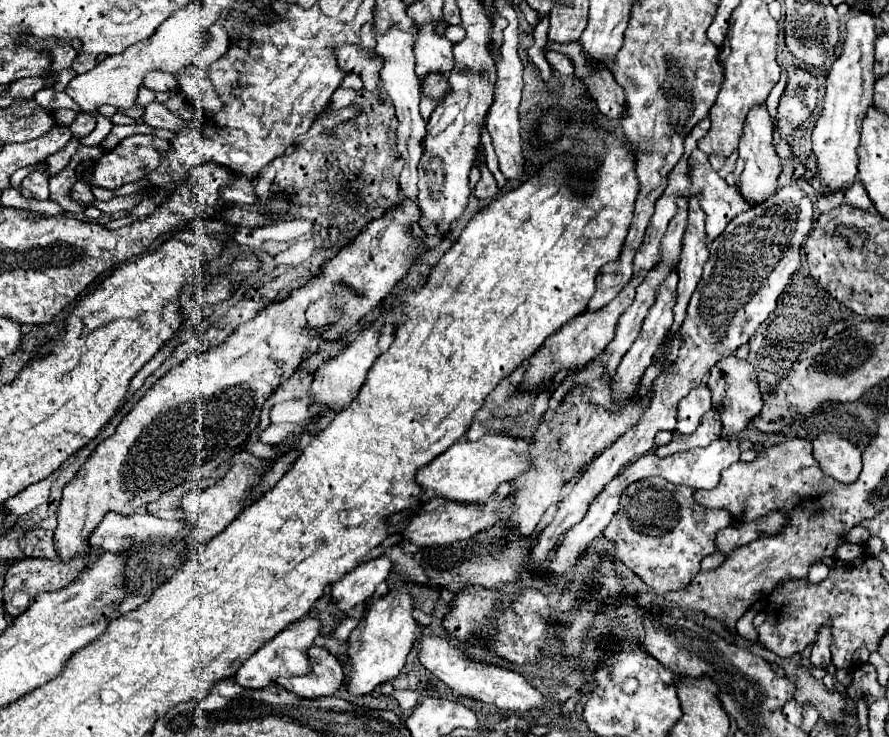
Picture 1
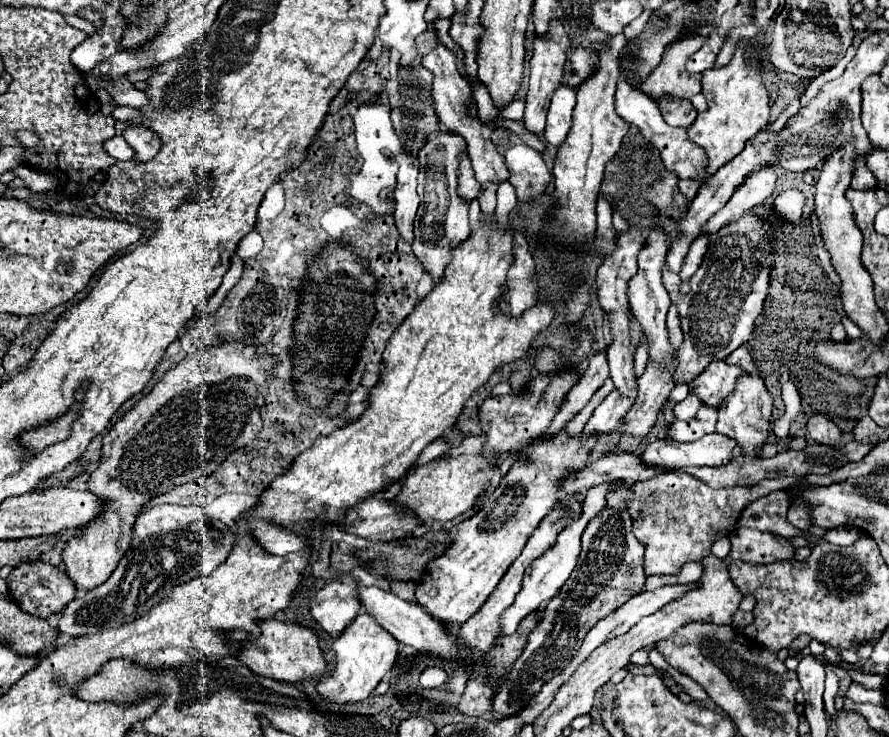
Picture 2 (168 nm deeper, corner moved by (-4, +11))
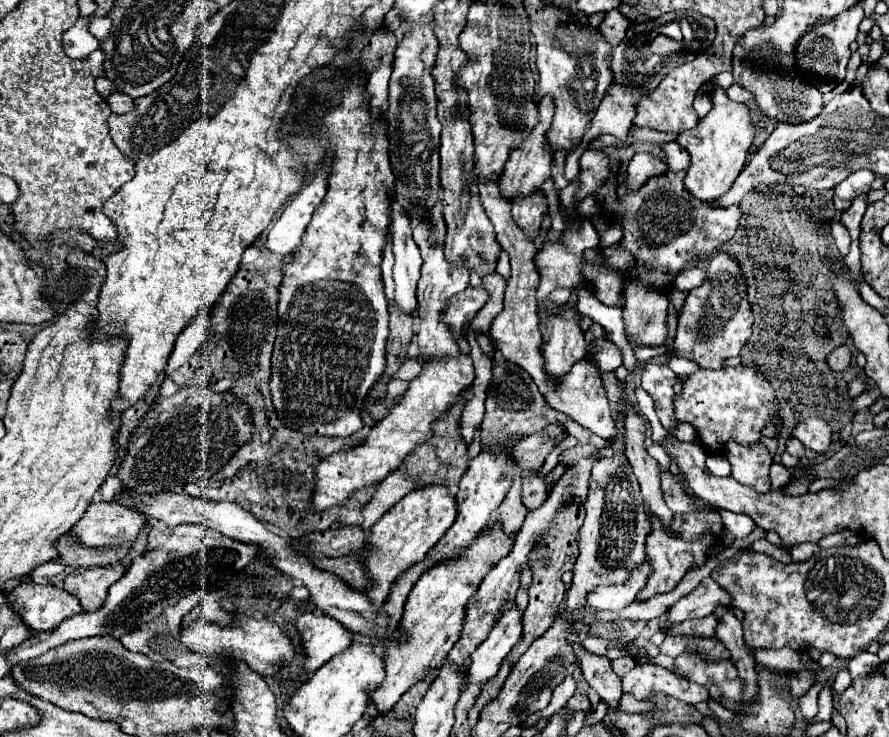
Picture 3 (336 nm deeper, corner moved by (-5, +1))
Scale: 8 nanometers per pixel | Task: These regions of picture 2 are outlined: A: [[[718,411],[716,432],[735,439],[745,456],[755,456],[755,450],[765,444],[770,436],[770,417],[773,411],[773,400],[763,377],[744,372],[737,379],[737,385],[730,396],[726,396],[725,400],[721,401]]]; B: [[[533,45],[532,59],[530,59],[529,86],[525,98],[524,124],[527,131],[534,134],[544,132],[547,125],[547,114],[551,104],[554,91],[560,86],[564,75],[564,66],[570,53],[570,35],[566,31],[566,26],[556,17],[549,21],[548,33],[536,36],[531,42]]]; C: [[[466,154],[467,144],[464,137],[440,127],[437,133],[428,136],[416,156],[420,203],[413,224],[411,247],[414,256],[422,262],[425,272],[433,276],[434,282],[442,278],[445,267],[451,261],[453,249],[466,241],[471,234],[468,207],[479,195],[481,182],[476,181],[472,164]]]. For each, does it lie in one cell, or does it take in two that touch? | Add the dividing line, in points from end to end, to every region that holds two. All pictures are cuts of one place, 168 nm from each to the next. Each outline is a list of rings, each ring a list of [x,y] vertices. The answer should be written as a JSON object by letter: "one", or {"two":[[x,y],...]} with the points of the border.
{"A":"one","B":"one","C":{"two":[[465,155],[458,160],[457,193],[469,202]]}}

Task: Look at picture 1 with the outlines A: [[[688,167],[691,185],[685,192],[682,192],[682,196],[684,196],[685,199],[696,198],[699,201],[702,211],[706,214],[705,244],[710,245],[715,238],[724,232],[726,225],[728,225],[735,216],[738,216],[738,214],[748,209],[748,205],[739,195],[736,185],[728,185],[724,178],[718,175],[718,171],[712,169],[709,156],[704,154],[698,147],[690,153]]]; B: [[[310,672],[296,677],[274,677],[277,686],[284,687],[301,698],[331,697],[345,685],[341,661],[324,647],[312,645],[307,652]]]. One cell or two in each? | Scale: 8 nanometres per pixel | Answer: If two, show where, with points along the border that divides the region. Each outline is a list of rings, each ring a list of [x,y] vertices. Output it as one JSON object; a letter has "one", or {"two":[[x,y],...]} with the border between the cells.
{"A":"one","B":"one"}

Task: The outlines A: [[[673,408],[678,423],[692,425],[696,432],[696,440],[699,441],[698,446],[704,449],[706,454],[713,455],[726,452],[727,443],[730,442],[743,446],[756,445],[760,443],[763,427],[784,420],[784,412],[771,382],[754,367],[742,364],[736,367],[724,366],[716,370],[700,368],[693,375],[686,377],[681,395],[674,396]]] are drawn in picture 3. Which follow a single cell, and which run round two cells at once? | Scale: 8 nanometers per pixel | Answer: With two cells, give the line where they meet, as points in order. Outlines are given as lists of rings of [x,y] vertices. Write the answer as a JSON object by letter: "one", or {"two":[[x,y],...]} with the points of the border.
{"A":"one"}

